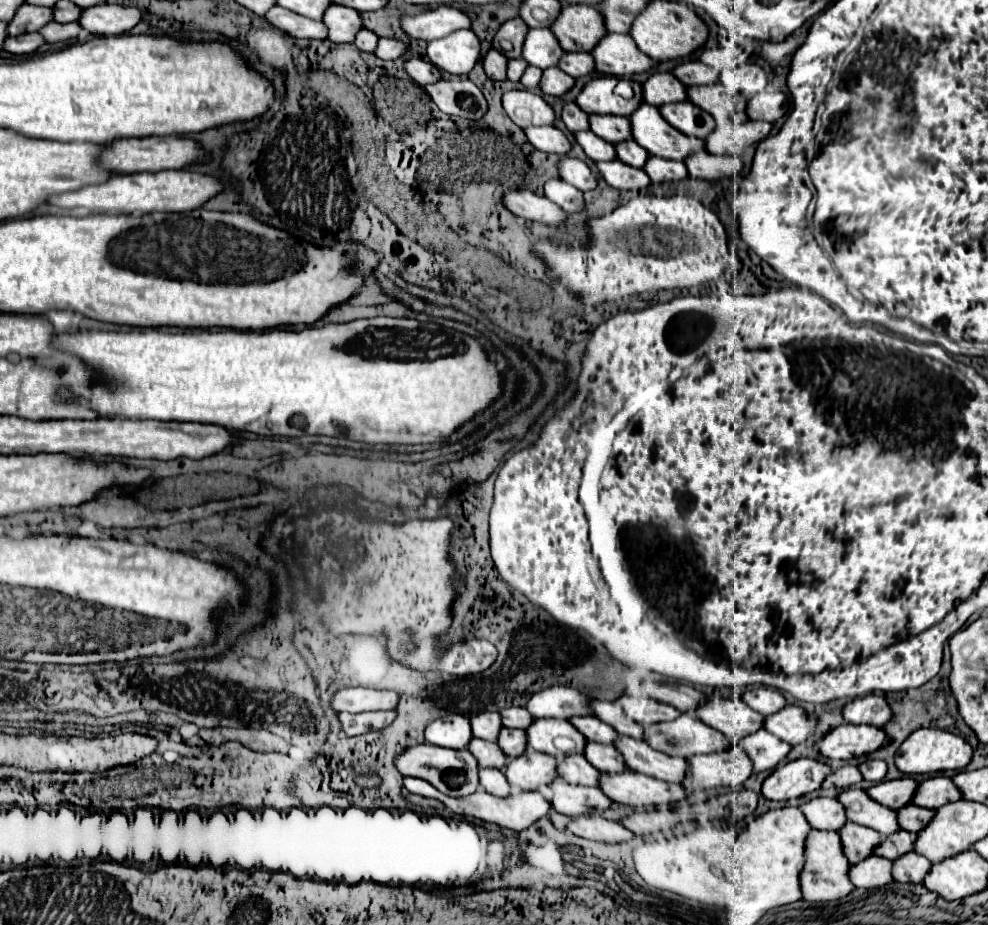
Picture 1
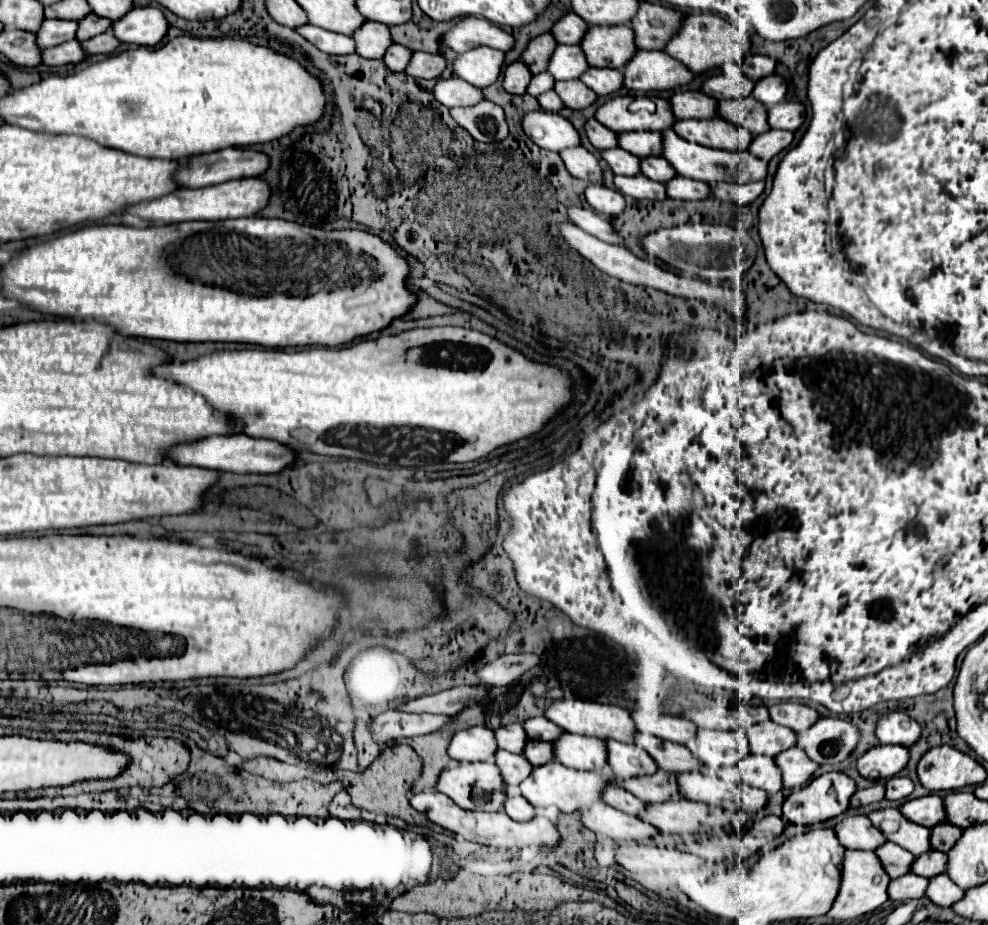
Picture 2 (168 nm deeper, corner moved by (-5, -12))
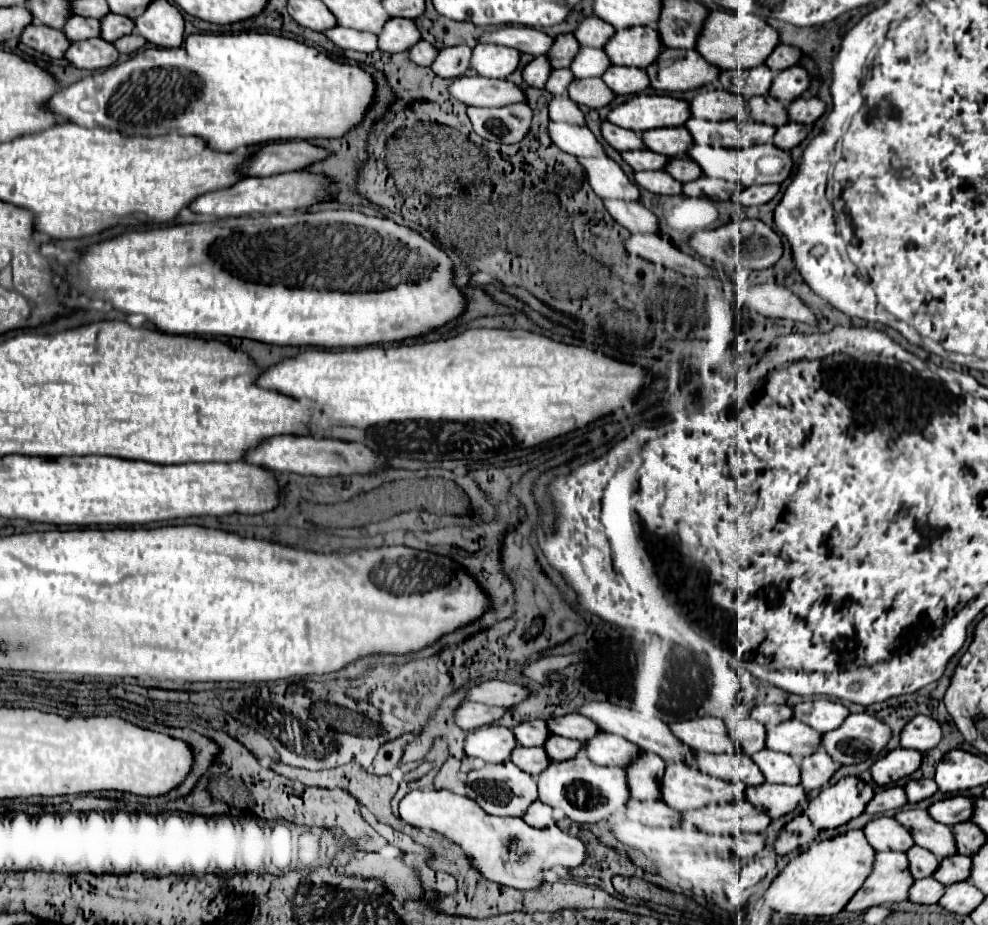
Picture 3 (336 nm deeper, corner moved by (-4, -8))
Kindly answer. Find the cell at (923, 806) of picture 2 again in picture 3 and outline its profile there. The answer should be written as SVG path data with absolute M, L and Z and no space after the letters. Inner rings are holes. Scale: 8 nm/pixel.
M966 796L942 798L928 808L928 814L946 826L966 822L970 818L970 812L972 812L972 798L966 798Z

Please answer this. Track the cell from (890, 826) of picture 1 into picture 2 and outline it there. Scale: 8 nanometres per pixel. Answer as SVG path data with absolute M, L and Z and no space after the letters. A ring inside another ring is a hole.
M885 808L869 814L869 820L887 836L887 840L921 856L931 850L931 828L907 820L897 808Z

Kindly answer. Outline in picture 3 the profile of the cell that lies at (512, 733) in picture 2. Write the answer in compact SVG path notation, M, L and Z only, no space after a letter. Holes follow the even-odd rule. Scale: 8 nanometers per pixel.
M528 720L512 728L514 738L520 746L544 746L546 736L550 734L548 728L544 728L544 720Z

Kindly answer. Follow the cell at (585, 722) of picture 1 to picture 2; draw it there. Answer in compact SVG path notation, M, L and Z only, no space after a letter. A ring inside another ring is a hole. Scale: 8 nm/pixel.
M607 740L609 766L613 776L627 780L629 776L645 776L657 772L655 760L635 744L623 744L617 740Z

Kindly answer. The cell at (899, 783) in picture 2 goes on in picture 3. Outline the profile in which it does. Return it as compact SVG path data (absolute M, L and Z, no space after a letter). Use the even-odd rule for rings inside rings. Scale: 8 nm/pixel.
M908 780L904 784L904 792L908 796L908 802L920 802L924 798L930 798L936 792L936 782L934 780Z

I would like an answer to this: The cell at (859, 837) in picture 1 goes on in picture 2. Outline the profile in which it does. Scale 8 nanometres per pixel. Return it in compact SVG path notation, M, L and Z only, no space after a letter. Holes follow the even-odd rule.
M887 842L881 848L877 848L875 854L881 858L881 862L883 862L883 866L891 878L899 878L899 876L909 874L911 864L915 860L915 856L911 852L907 852L905 848L901 848L893 842Z

